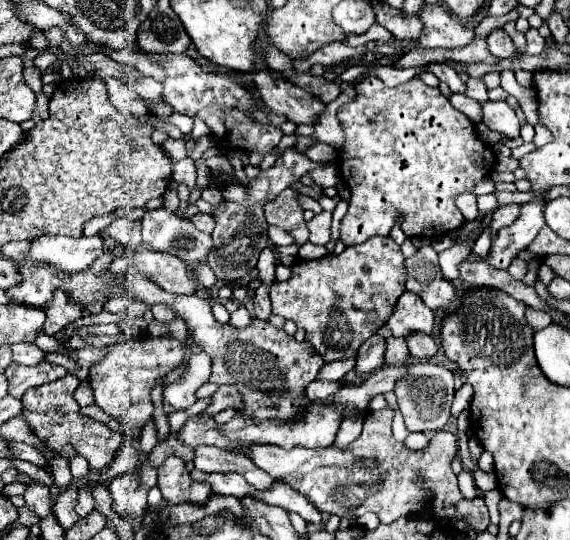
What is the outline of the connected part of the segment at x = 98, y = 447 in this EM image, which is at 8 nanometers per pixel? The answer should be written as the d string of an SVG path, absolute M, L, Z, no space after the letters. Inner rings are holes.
M67 374L55 382L31 388L23 394L21 402L25 406L23 410L23 418L29 422L31 430L45 440L59 456L69 458L71 454L81 454L83 458L87 458L89 468L101 470L105 466L109 466L117 454L117 450L121 448L123 442L123 434L121 432L113 432L107 425L97 422L91 418L81 416L79 414L78 403L73 398L73 394L78 387L80 380L77 376Z

